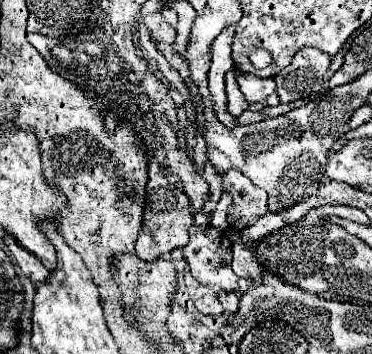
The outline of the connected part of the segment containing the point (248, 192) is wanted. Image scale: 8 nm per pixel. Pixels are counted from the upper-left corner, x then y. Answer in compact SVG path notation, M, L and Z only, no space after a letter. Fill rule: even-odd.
M228 169L222 175L222 191L232 195L232 205L228 209L228 223L232 229L240 231L244 227L250 227L268 211L266 191L260 191L238 169Z

